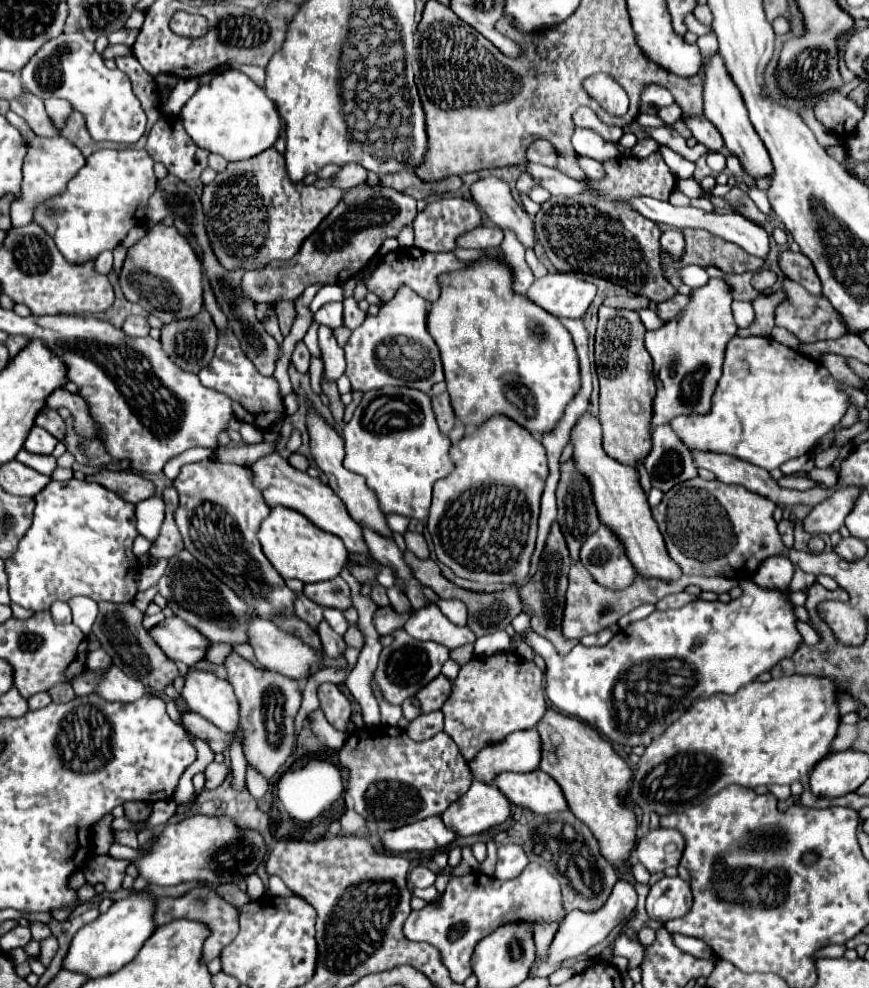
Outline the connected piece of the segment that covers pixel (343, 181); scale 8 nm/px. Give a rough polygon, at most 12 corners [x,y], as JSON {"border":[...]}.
{"border":[[347,163],[331,177],[331,185],[347,191],[367,181],[367,169]]}

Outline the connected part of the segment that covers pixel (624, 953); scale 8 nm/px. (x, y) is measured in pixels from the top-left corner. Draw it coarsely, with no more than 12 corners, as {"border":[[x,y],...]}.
{"border":[[621,935],[615,955],[629,959],[629,970],[639,967],[643,945]]}

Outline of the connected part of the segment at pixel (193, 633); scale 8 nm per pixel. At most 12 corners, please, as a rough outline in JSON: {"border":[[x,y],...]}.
{"border":[[179,617],[147,633],[171,661],[193,665],[207,639]]}

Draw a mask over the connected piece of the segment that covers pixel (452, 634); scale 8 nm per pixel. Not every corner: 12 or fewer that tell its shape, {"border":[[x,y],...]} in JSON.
{"border":[[435,603],[407,619],[415,639],[455,649],[475,643],[469,627],[453,625]]}

